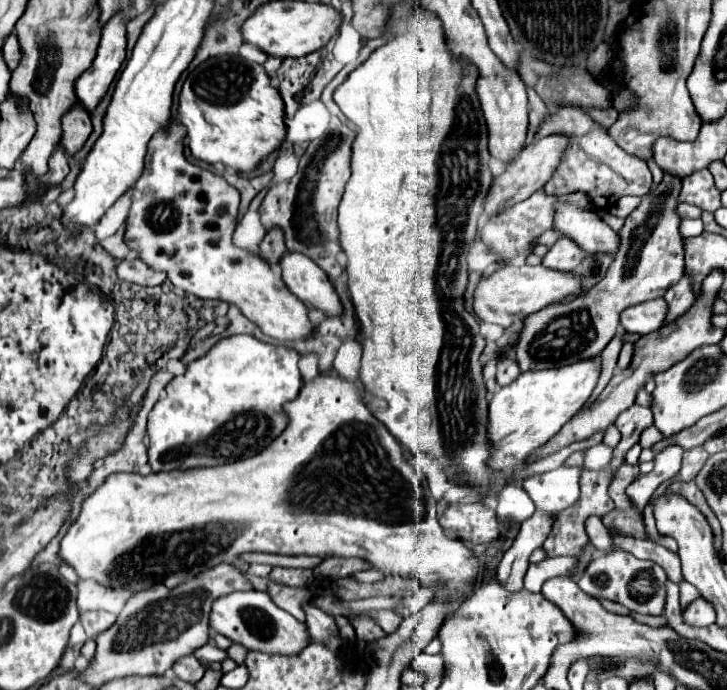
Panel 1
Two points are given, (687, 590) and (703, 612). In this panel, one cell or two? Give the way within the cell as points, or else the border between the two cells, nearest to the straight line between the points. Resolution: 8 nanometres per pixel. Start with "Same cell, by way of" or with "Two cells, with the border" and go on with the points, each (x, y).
Two cells, with the border (682, 612), (689, 605), (691, 605), (693, 601), (696, 601), (697, 599), (701, 598)

